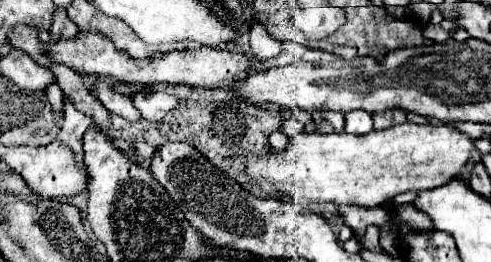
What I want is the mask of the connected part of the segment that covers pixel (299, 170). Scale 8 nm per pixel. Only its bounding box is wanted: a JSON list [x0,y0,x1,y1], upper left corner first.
[247,123,473,207]

